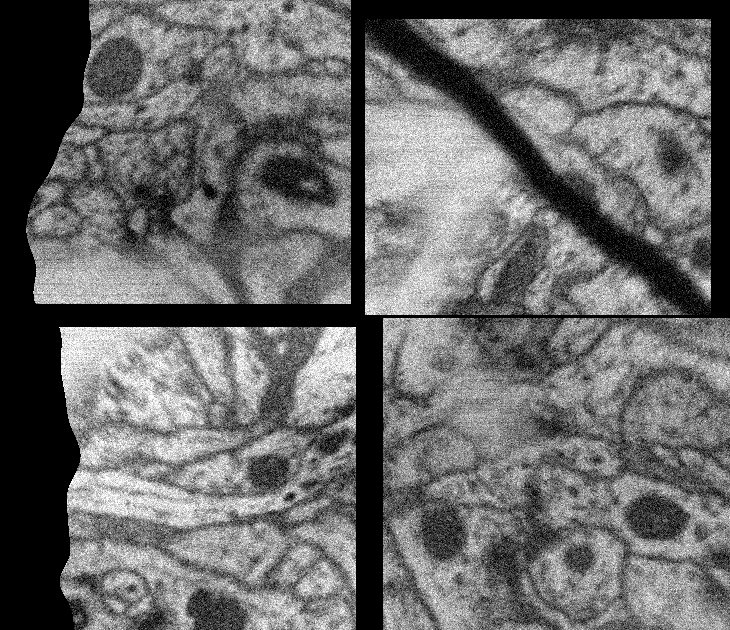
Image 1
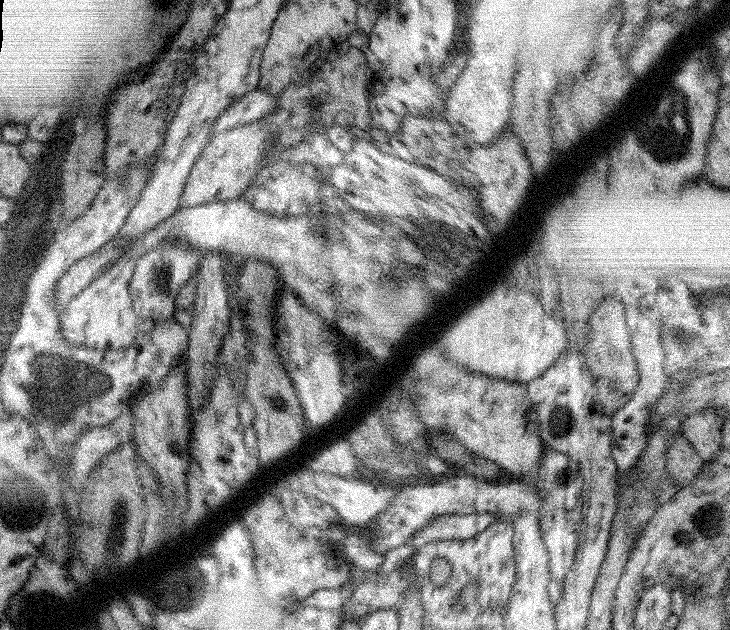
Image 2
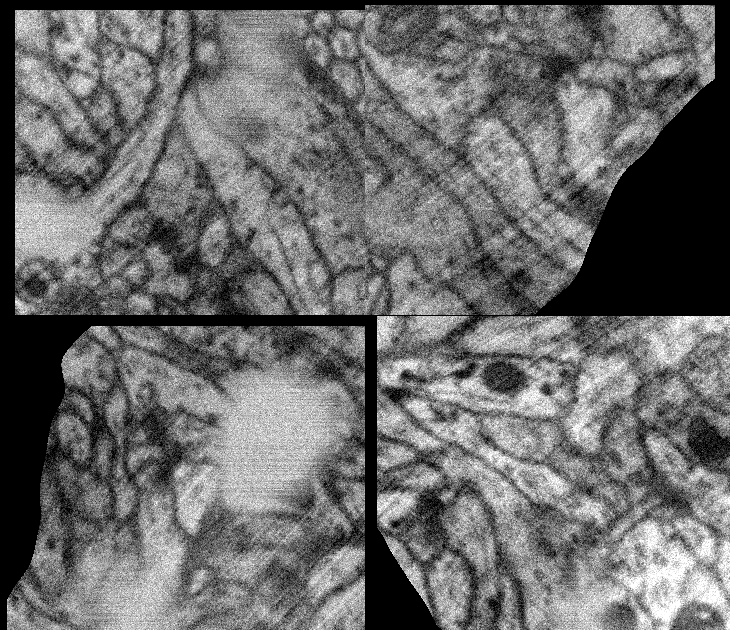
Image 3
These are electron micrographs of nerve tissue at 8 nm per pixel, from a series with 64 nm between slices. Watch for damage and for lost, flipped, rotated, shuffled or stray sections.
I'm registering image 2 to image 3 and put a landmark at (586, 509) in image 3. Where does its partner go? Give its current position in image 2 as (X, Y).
(644, 306)

